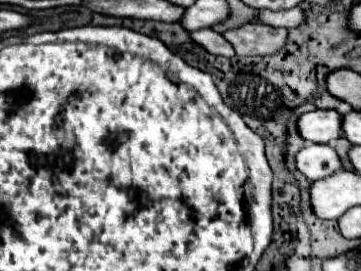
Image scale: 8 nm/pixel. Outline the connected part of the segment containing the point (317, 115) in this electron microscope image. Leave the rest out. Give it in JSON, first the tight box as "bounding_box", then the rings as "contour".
{"bounding_box":[297,110,341,144],"contour":[[[313,110],[301,114],[297,132],[303,140],[313,144],[329,144],[341,136],[341,114],[335,110]]]}

